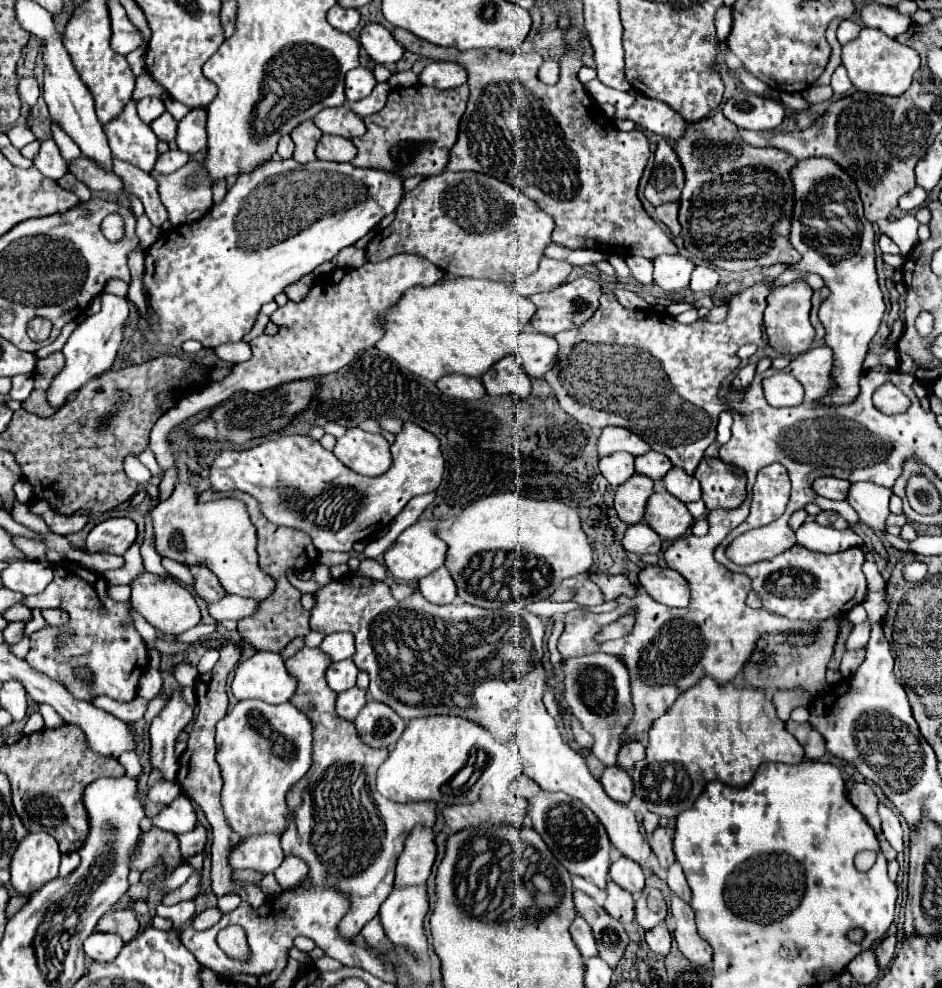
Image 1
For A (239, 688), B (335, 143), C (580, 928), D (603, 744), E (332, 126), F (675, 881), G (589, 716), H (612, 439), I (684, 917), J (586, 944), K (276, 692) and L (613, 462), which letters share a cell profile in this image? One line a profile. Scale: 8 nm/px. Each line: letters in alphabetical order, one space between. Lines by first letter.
A K
B
C J
D G
E
F
H
I
L

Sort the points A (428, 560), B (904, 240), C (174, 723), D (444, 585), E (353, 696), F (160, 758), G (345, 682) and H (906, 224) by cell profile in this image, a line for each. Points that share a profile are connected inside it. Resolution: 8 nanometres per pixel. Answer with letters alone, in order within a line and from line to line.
A
B H
C F
D
E
G

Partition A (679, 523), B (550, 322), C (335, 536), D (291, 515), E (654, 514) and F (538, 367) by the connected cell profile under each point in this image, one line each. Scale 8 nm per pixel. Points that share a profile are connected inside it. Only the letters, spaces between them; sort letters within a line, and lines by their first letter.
A E
B
C D
F

